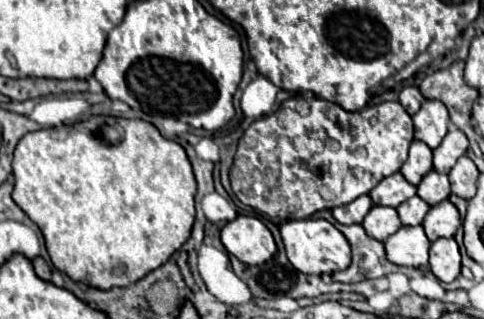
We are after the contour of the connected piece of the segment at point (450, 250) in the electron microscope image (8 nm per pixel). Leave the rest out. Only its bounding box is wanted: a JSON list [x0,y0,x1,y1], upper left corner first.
[429,239,461,283]

